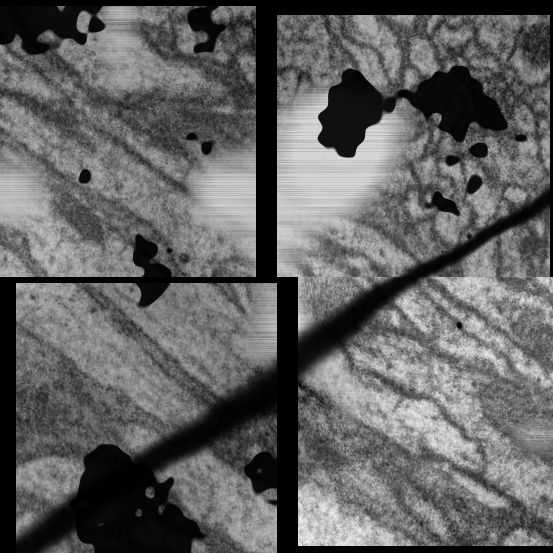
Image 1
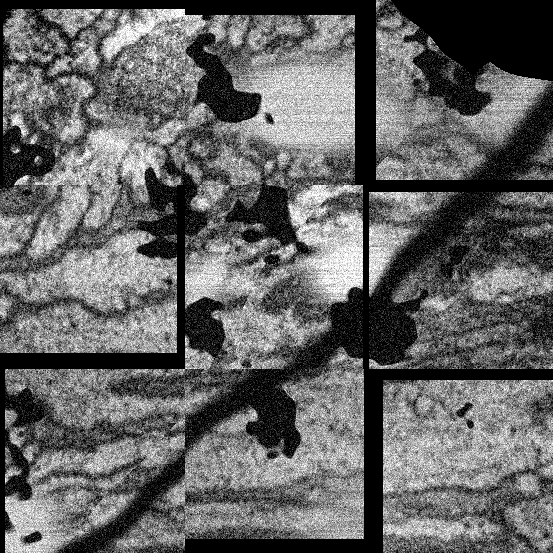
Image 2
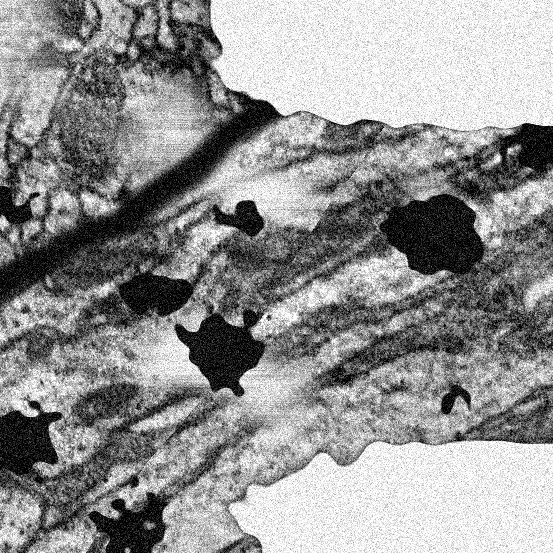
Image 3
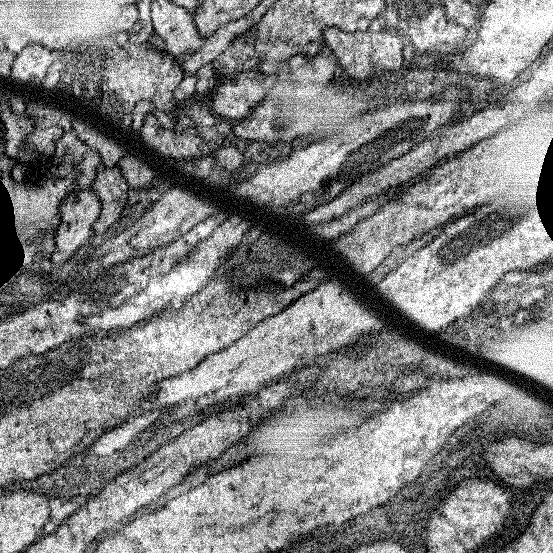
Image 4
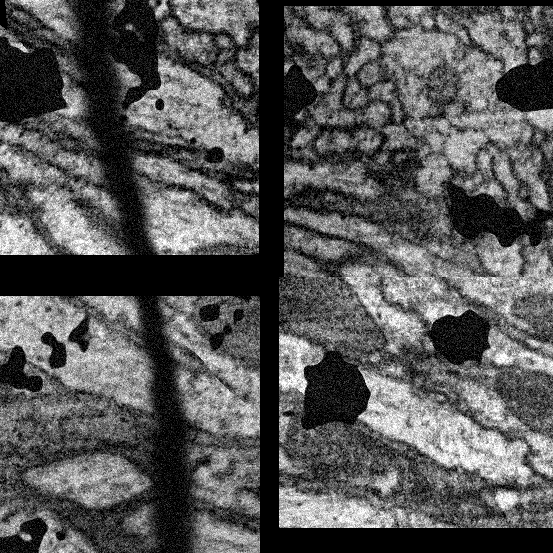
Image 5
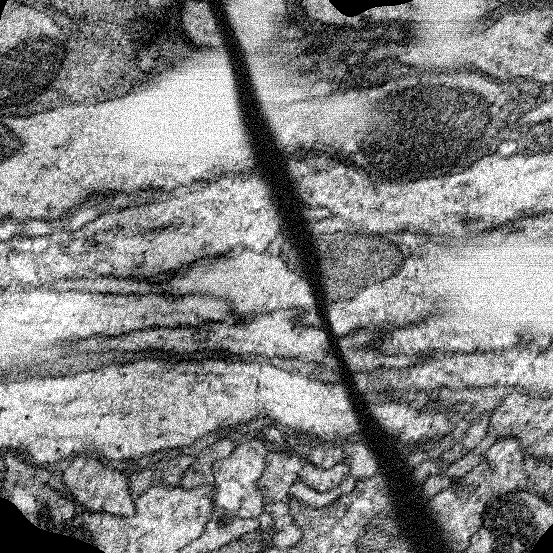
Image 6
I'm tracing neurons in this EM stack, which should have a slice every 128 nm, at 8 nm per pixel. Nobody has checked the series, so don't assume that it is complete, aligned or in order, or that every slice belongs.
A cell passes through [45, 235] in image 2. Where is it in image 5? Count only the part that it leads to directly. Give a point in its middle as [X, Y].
[500, 254]

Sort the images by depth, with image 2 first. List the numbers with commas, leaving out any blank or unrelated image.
2, 3, 4, 1, 5, 6

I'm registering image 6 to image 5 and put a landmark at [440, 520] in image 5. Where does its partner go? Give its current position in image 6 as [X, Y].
[549, 91]

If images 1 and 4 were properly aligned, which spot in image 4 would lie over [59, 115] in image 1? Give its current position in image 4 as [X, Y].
[494, 144]

